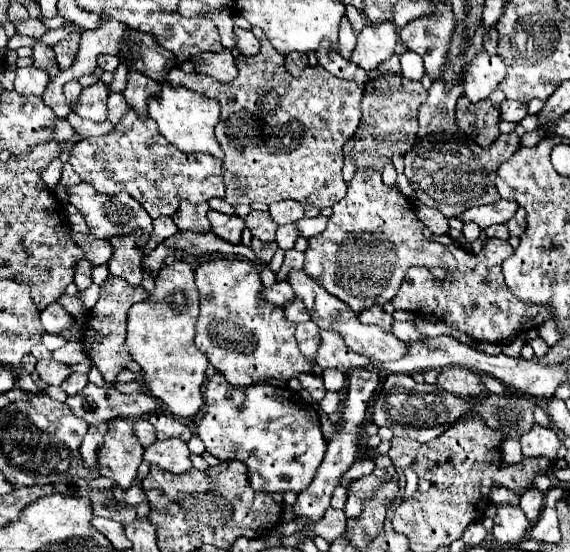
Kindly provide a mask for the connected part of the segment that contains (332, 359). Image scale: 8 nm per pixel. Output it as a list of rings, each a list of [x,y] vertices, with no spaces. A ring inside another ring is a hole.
[[[322,331],[320,337],[322,337],[322,343],[320,343],[320,349],[316,355],[316,363],[322,369],[334,367],[348,375],[352,369],[362,369],[362,367],[370,369],[372,367],[368,357],[356,355],[336,331]]]

